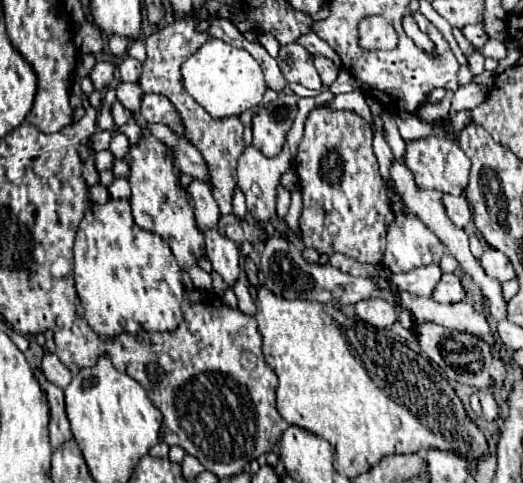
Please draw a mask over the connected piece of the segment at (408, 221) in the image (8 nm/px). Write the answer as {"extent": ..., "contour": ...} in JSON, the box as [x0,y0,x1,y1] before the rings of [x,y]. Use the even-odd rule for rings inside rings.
{"extent":[382,211,444,273],"contour":[[[412,211],[396,213],[386,239],[382,265],[396,273],[440,263],[444,255],[442,241]]]}

